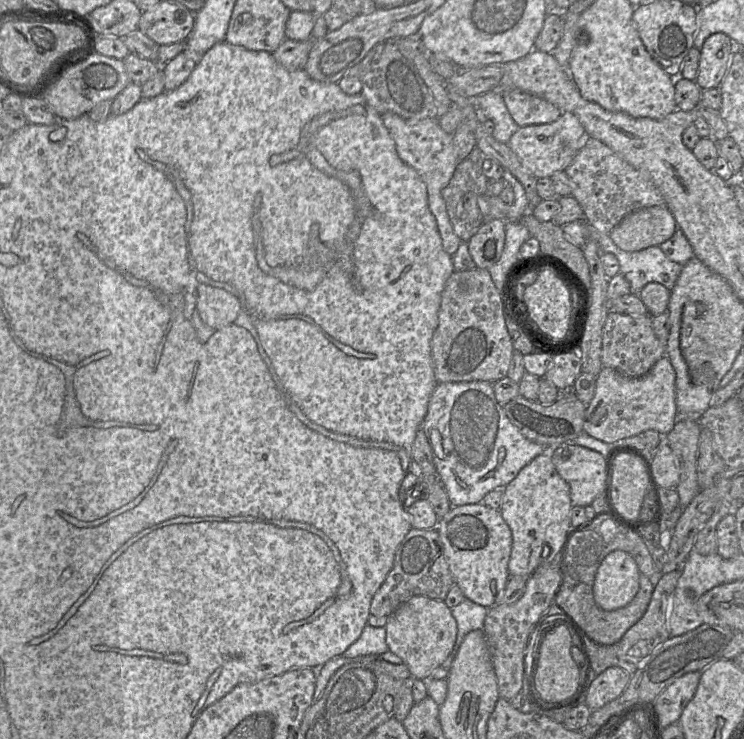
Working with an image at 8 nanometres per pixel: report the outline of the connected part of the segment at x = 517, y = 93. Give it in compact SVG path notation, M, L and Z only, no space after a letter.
M519 89L505 90L502 96L513 120L520 127L552 123L562 114L552 103Z

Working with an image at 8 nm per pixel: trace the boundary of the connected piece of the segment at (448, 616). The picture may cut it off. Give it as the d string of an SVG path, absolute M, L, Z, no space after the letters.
M423 595L412 596L400 604L389 617L385 627L389 650L403 660L412 678L420 680L431 679L432 672L452 652L457 638L457 622L451 608L444 600Z

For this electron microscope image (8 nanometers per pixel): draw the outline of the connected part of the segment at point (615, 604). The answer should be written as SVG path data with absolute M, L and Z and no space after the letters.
M615 550L600 564L593 585L597 605L606 611L627 606L639 591L640 571L627 552Z

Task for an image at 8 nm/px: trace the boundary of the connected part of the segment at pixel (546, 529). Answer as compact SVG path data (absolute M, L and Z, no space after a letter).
M546 450L523 467L503 491L500 512L512 532L512 550L508 563L510 576L530 576L544 562L553 561L560 554L572 531L571 509L569 484L557 472L550 450Z

